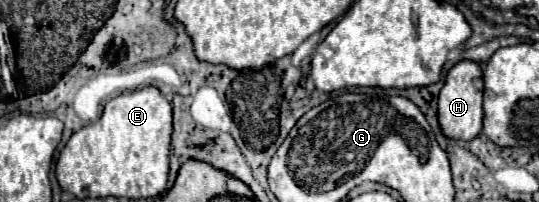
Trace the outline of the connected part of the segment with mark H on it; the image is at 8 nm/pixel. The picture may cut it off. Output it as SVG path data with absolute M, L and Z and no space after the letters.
M460 61L448 71L446 83L438 93L438 123L446 137L470 141L480 133L482 115L484 115L482 113L482 91L484 91L484 83L482 83L482 69L478 63Z

